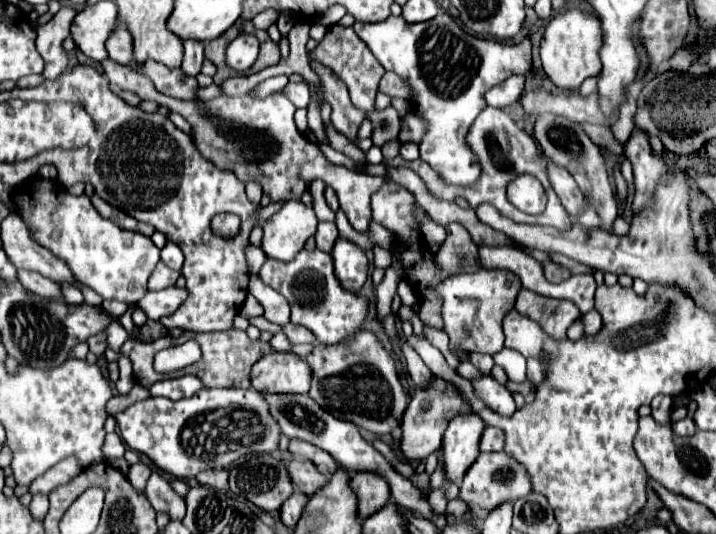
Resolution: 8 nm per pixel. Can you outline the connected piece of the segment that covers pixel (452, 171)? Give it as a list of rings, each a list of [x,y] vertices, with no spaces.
[[[438,13],[430,21],[422,23],[406,23],[402,17],[390,15],[388,19],[380,23],[354,23],[356,35],[368,45],[368,49],[374,53],[374,57],[380,61],[380,65],[386,71],[394,71],[402,77],[402,81],[410,87],[410,105],[412,111],[418,111],[422,119],[426,119],[426,131],[420,141],[420,159],[424,159],[436,175],[446,185],[460,185],[460,187],[472,187],[480,177],[480,163],[478,157],[470,151],[466,143],[466,135],[478,117],[478,113],[486,107],[484,93],[508,79],[514,73],[528,75],[532,69],[532,41],[526,35],[520,43],[498,43],[492,39],[480,39],[474,35],[468,35],[460,29],[460,25],[448,15]]]

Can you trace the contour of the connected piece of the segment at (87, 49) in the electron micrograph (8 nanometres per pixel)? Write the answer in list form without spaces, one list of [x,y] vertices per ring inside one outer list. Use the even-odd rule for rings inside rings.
[[[98,1],[92,7],[84,7],[72,21],[72,39],[80,47],[80,51],[94,59],[104,61],[106,55],[106,39],[120,27],[118,7],[114,1]]]

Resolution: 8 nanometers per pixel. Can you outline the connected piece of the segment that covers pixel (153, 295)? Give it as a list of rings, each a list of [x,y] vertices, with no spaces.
[[[166,287],[166,289],[160,289],[160,291],[148,291],[140,301],[138,301],[138,307],[146,313],[148,319],[162,319],[170,313],[174,313],[180,303],[186,299],[186,289],[180,289],[180,287]]]

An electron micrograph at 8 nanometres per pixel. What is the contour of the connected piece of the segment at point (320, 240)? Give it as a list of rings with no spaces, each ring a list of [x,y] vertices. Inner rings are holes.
[[[322,221],[318,223],[318,231],[316,231],[316,247],[330,253],[334,247],[334,241],[338,237],[338,227],[334,221]]]

